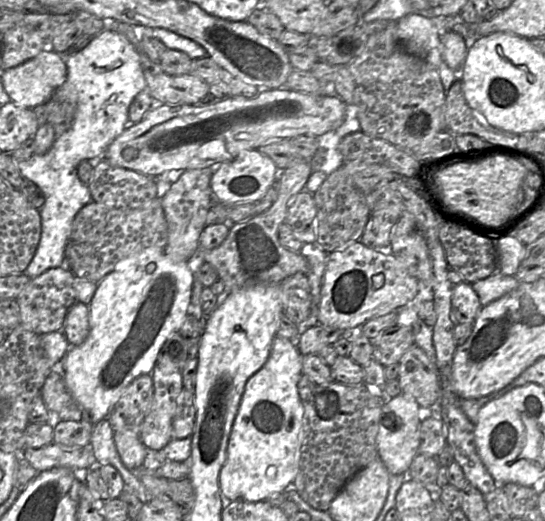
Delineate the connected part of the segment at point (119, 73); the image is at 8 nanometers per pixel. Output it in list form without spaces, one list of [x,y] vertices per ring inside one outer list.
[[[109,29],[93,36],[82,50],[61,54],[67,67],[67,82],[77,90],[77,109],[70,128],[58,135],[53,146],[44,154],[34,154],[30,159],[18,161],[22,176],[36,184],[44,193],[45,203],[39,209],[41,216],[41,237],[35,255],[25,270],[29,278],[39,276],[45,271],[65,265],[65,250],[71,233],[72,222],[81,208],[92,201],[88,185],[81,182],[77,167],[83,160],[96,161],[104,158],[109,145],[123,133],[129,125],[128,111],[136,95],[147,89],[143,73],[140,51],[124,36]]]

